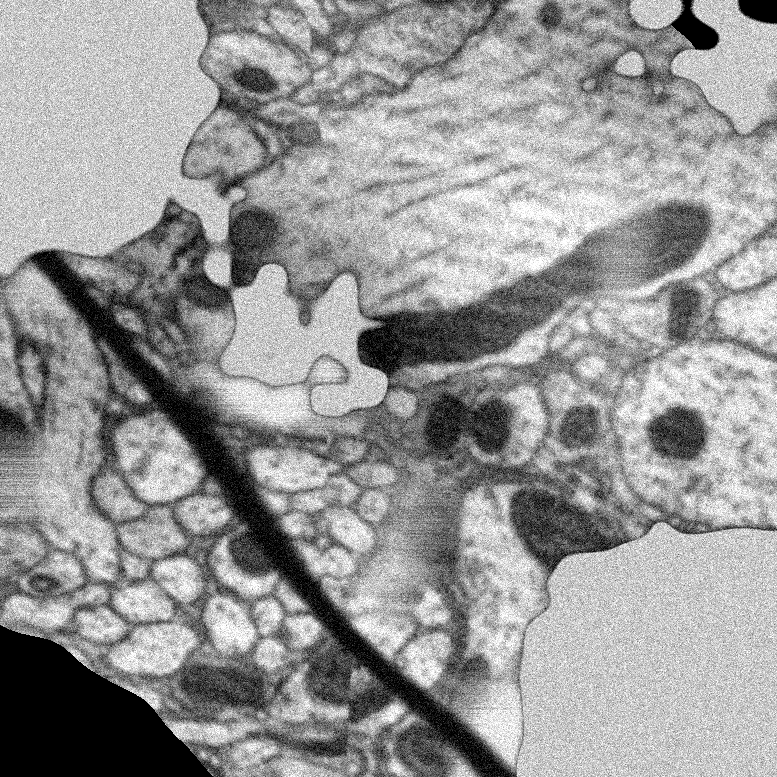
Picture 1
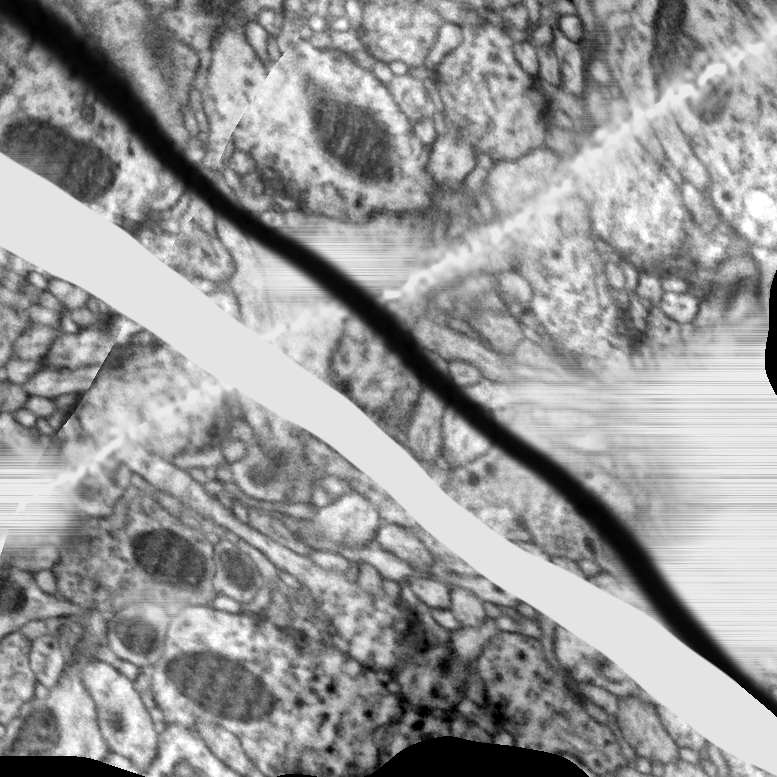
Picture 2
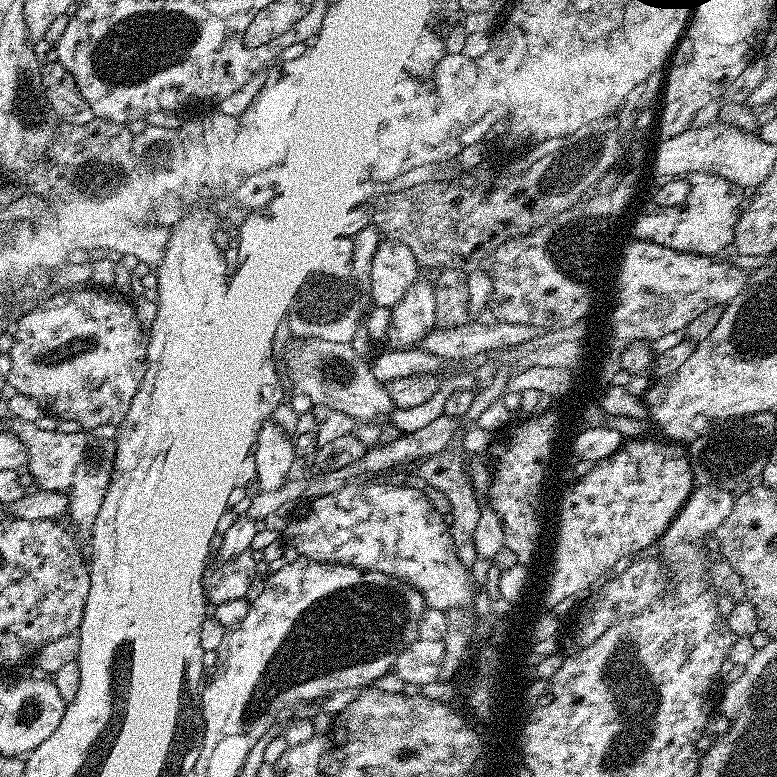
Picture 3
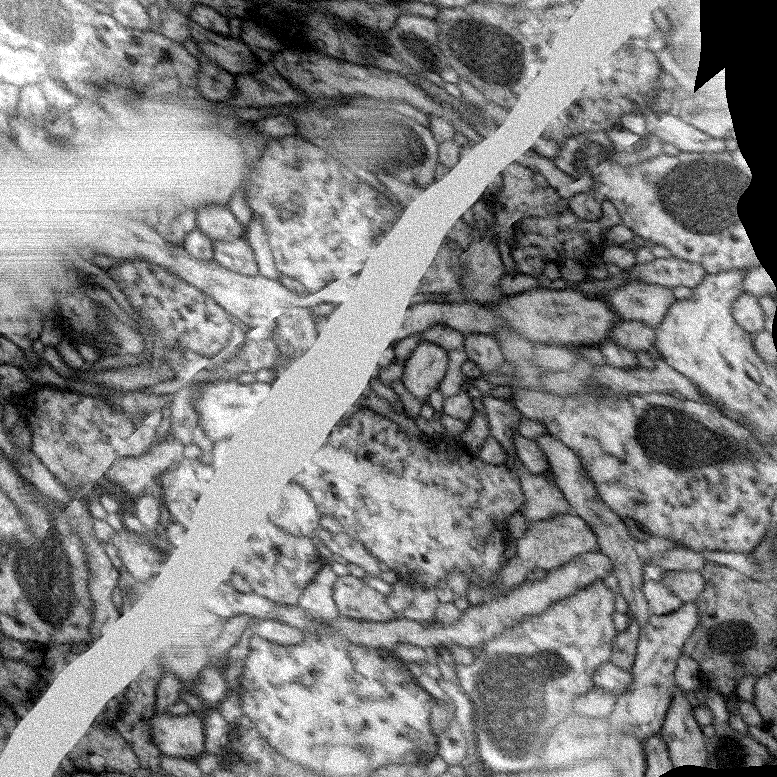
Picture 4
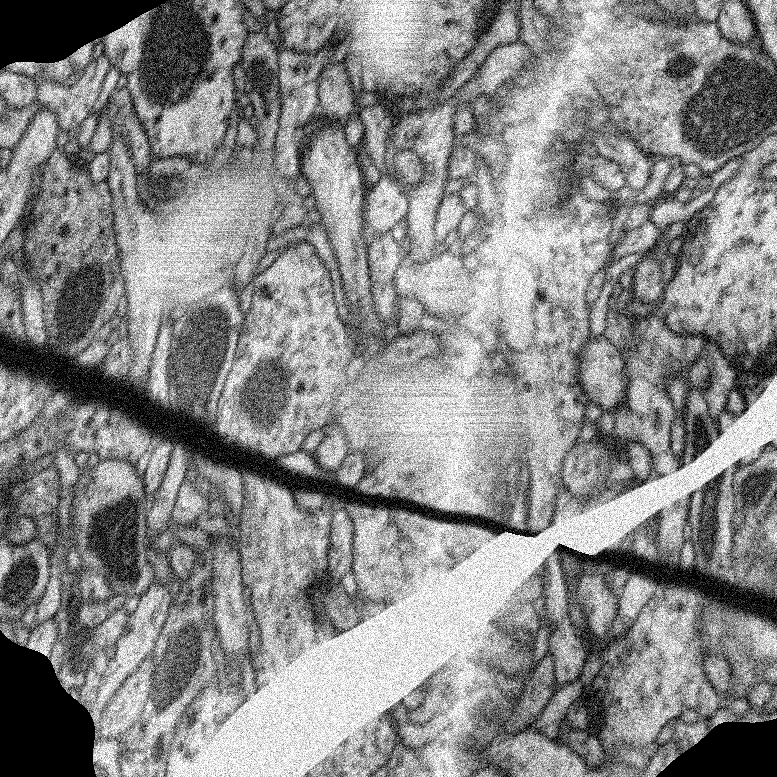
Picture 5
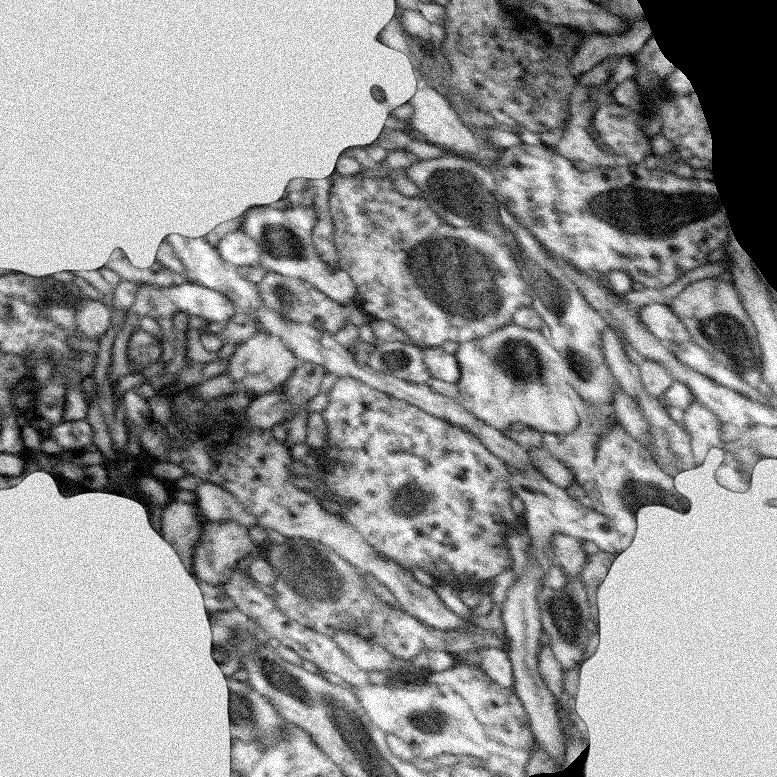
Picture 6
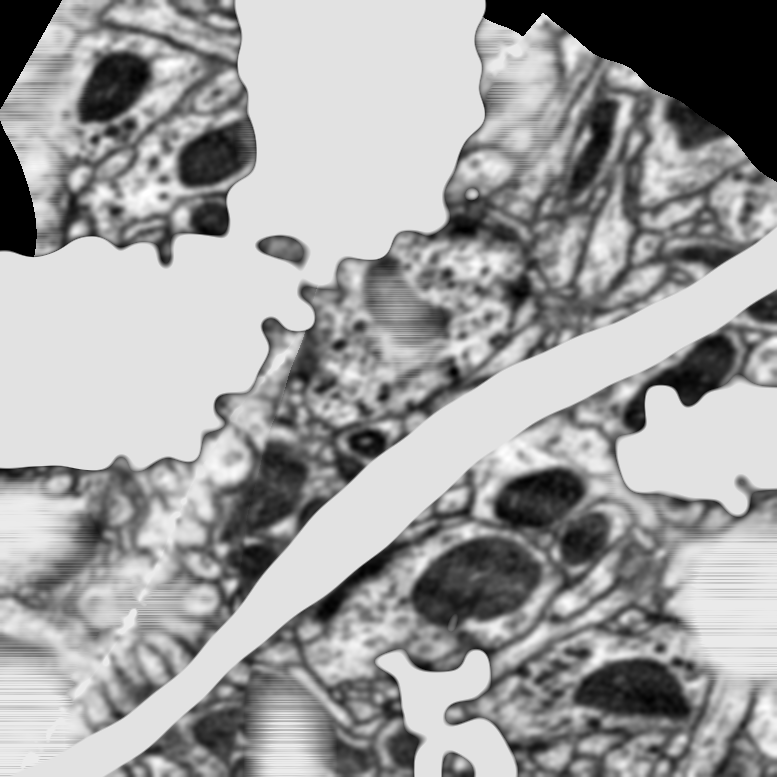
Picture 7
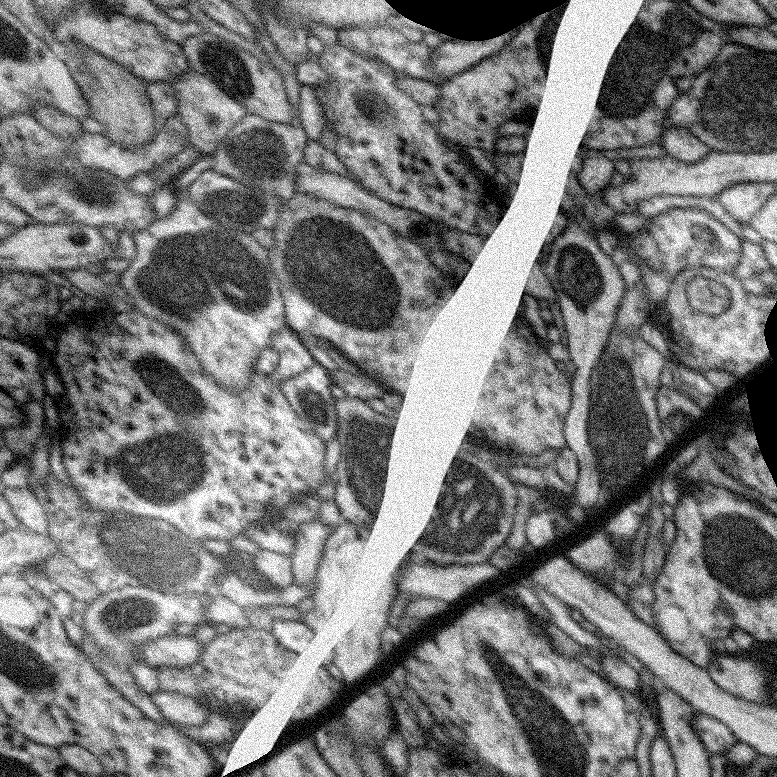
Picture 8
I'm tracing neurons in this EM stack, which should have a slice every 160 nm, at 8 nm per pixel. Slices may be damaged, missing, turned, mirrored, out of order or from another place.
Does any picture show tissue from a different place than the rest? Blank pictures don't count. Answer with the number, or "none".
1

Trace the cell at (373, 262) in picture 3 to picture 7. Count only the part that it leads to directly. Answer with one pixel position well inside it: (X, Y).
(535, 479)

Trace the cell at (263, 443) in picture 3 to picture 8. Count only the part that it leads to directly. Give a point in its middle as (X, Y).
(341, 581)

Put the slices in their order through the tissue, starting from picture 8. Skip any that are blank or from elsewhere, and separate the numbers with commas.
8, 7, 6, 5, 4, 2, 3

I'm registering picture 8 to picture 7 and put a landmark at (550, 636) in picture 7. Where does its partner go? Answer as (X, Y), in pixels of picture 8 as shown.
(363, 190)

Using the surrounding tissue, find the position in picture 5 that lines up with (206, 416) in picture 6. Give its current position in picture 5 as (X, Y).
(539, 256)

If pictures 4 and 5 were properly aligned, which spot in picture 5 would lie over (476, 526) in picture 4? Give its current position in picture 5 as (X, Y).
(546, 159)

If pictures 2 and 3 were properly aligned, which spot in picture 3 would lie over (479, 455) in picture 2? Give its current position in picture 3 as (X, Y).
(412, 263)

